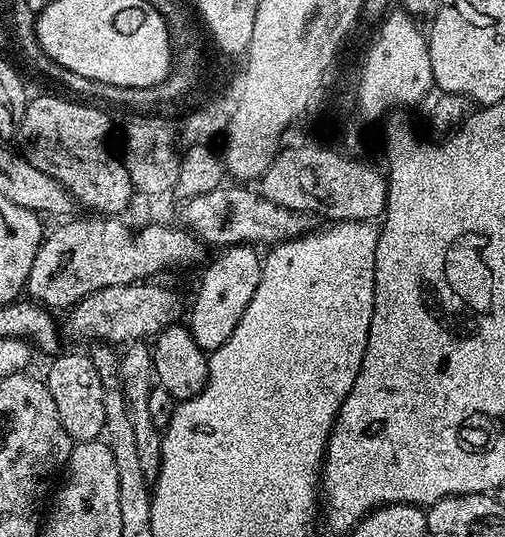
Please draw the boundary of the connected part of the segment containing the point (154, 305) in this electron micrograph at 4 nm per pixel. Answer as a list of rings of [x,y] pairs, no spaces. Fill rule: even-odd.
[[[137,283],[134,285],[119,285],[118,287],[102,287],[102,291],[94,291],[90,295],[81,297],[80,302],[77,305],[73,305],[71,309],[67,310],[66,317],[68,317],[68,329],[66,325],[66,333],[72,337],[77,337],[80,341],[92,342],[105,342],[105,343],[117,343],[116,341],[124,341],[123,343],[139,342],[141,339],[155,338],[157,333],[161,333],[164,329],[170,328],[172,325],[177,324],[181,320],[180,312],[185,312],[186,305],[180,302],[180,297],[172,289],[167,289],[164,285],[152,285],[156,283]]]

